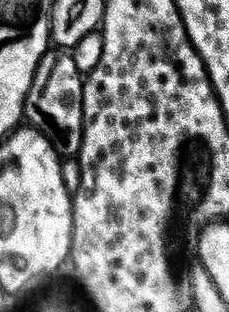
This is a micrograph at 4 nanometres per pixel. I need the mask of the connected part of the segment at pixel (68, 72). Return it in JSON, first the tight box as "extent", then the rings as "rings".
{"extent":[24,48,85,159],"rings":[[[61,48],[47,50],[36,68],[36,76],[27,94],[24,118],[33,129],[41,132],[53,144],[54,151],[63,159],[77,159],[82,151],[85,103],[84,71],[77,57]]]}

